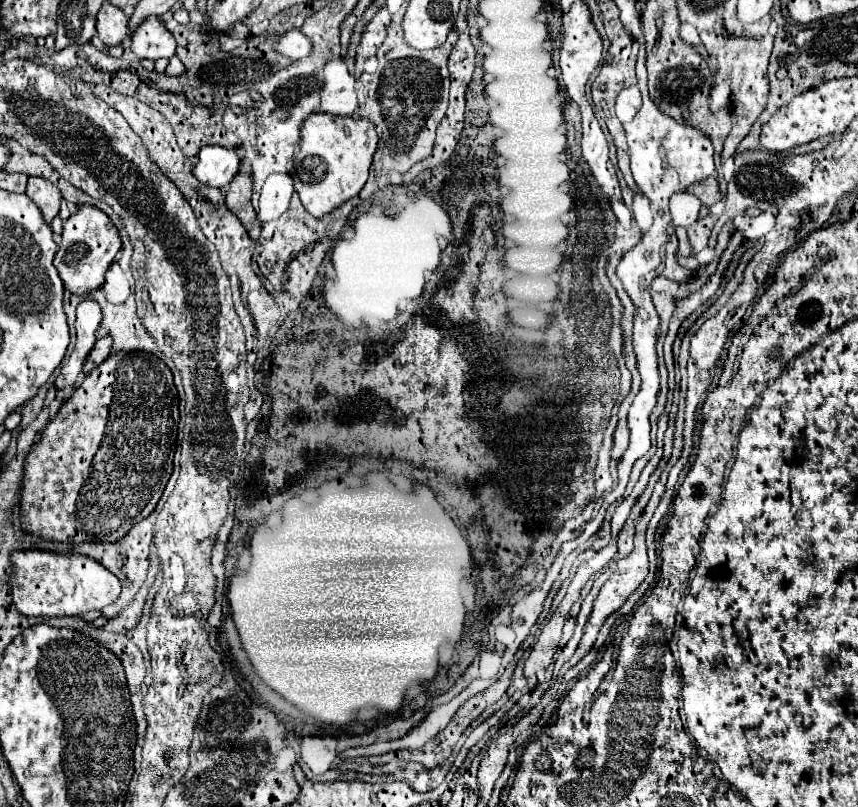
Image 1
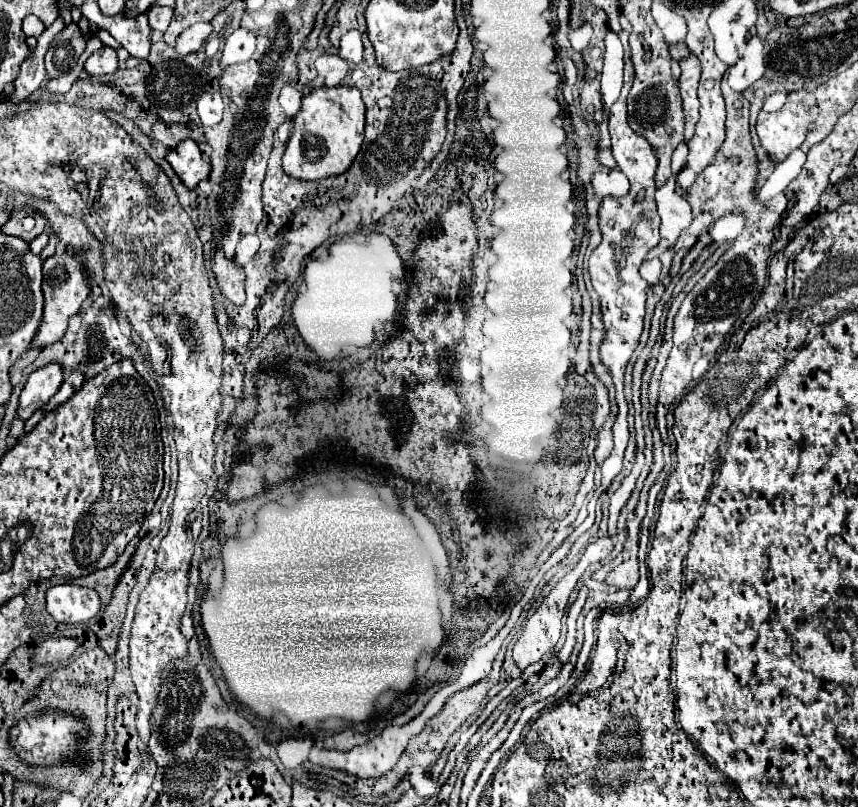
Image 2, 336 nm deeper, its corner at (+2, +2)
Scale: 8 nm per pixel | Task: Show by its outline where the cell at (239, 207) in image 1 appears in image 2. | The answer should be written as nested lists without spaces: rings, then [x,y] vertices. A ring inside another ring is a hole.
[[[215,249],[213,255],[213,273],[217,275],[217,283],[227,299],[231,299],[235,305],[241,305],[245,301],[245,273],[243,267],[237,265],[235,261],[227,259],[223,249]]]

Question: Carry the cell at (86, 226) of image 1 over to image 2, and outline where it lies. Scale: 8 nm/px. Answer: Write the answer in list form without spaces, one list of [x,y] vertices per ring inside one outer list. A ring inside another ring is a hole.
[[[65,249],[61,255],[51,255],[43,263],[43,295],[45,295],[45,311],[43,311],[43,321],[41,327],[33,339],[33,347],[47,347],[63,337],[67,331],[67,323],[71,315],[75,315],[81,309],[81,303],[89,297],[91,293],[91,275],[89,269],[85,267],[85,257],[83,253],[77,255],[71,249]]]

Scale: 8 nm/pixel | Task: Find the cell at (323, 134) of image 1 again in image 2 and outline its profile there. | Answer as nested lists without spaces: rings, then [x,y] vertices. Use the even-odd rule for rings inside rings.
[[[341,85],[333,89],[321,87],[321,89],[313,89],[309,95],[303,97],[303,105],[299,113],[293,117],[293,121],[295,121],[295,133],[285,145],[283,171],[299,181],[319,181],[325,177],[343,175],[357,157],[365,131],[365,103],[355,87],[341,87]]]

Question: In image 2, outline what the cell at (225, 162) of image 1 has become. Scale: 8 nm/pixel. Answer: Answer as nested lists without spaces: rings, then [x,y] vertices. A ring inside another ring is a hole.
[[[193,139],[181,141],[175,149],[171,149],[167,153],[167,161],[171,163],[171,167],[175,169],[175,173],[179,175],[179,179],[189,187],[197,187],[199,181],[207,179],[211,173],[211,165],[209,161],[205,161],[199,145]]]

